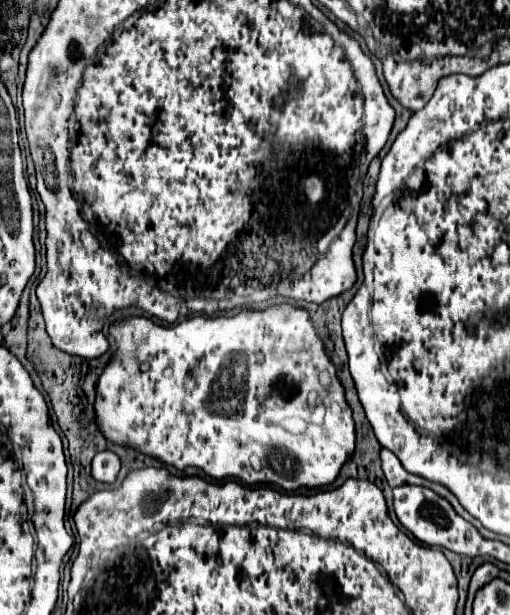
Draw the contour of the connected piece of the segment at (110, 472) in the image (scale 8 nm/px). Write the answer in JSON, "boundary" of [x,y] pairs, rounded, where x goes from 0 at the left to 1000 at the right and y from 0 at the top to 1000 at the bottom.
{"boundary":[[[192,735],[180,748],[180,774],[192,784],[224,787],[235,764],[235,748],[224,735]]]}

